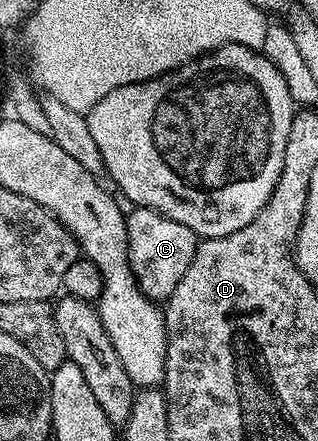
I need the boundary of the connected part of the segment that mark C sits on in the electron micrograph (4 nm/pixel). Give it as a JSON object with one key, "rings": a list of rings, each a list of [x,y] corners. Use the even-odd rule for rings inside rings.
{"rings":[[[130,208],[125,222],[129,265],[137,277],[137,288],[143,290],[155,302],[168,301],[175,287],[179,287],[179,279],[183,279],[187,267],[191,267],[191,259],[195,259],[199,244],[197,234],[183,227],[183,223],[175,223],[175,219],[167,219],[167,215],[154,209]]]}

